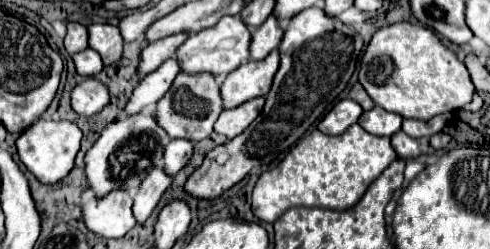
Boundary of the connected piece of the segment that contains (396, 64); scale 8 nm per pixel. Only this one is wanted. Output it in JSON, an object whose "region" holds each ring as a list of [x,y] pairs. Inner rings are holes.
{"region":[[[399,22],[377,30],[361,60],[359,82],[375,104],[403,118],[429,120],[437,114],[463,108],[473,98],[473,82],[467,68],[447,50],[433,30]]]}

